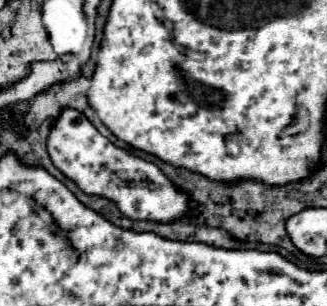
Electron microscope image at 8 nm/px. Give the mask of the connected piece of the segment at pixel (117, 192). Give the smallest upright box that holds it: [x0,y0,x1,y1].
[47,108,191,222]

